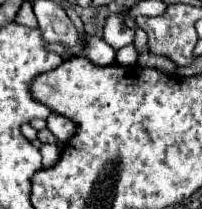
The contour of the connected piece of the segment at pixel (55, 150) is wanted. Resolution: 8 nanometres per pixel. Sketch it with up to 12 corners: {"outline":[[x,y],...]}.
{"outline":[[43,144],[43,168],[57,162],[61,148],[57,144]]}

